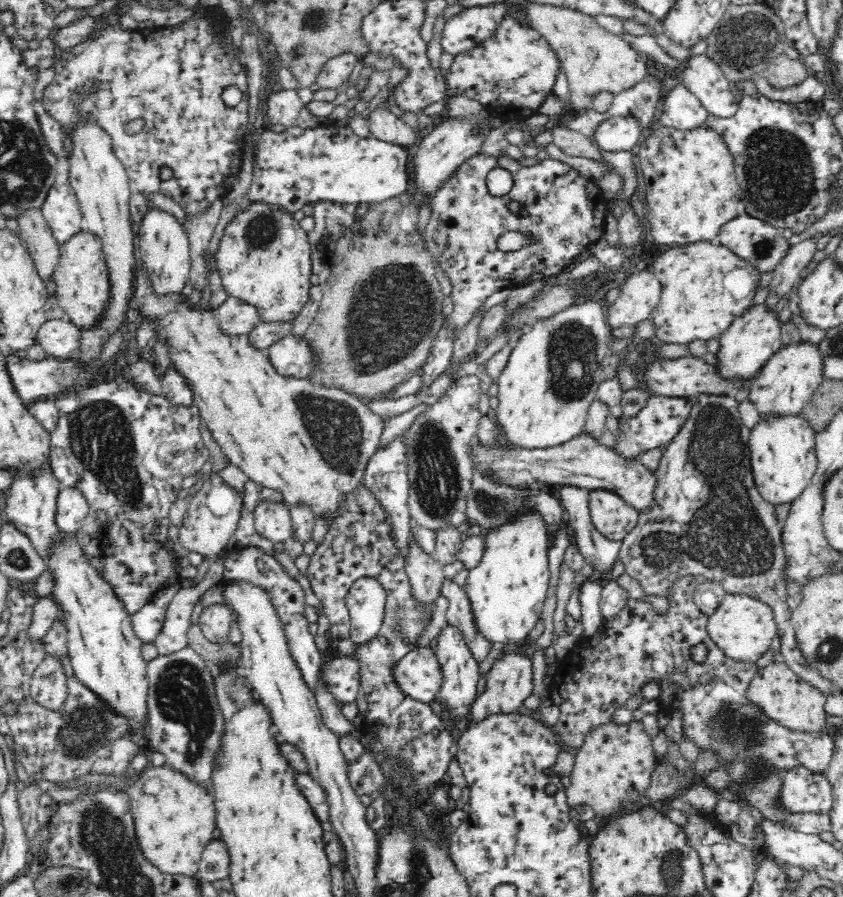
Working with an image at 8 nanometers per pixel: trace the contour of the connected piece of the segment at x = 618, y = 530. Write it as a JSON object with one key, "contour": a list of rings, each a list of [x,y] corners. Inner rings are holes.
{"contour":[[[590,490],[589,510],[596,529],[610,541],[622,541],[637,526],[640,512],[610,490]]]}

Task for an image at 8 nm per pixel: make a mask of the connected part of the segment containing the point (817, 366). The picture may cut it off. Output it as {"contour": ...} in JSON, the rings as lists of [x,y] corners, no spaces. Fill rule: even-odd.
{"contour":[[[802,340],[782,344],[752,378],[749,400],[755,404],[760,417],[765,414],[798,415],[824,379],[824,353],[820,345]]]}

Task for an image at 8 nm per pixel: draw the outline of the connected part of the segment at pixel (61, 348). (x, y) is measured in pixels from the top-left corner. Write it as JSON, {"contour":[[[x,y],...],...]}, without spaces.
{"contour":[[[48,319],[37,332],[37,344],[48,357],[65,359],[80,349],[82,333],[74,323],[61,319]]]}

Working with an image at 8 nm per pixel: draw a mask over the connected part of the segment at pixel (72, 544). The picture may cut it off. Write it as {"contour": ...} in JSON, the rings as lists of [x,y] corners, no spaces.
{"contour":[[[59,535],[59,544],[53,556],[47,561],[47,569],[52,573],[54,586],[51,597],[56,599],[63,609],[63,622],[67,628],[68,652],[73,673],[84,687],[90,689],[112,713],[127,720],[129,736],[144,738],[148,732],[148,693],[149,680],[147,664],[142,656],[142,640],[134,632],[131,615],[124,604],[118,600],[110,585],[101,578],[99,572],[92,567],[82,547],[77,542],[77,536]]]}

